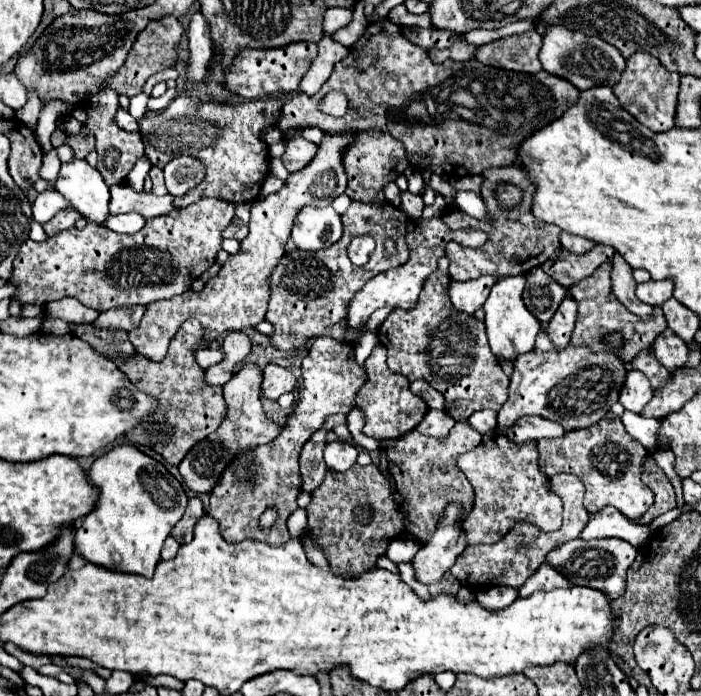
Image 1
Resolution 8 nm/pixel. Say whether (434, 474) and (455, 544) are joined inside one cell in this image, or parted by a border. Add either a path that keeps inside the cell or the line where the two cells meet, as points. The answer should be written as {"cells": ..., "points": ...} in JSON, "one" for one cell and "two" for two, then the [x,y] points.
{"cells":"two","points":[[423,544],[434,535],[441,521],[441,516],[449,504],[458,504],[464,517]]}

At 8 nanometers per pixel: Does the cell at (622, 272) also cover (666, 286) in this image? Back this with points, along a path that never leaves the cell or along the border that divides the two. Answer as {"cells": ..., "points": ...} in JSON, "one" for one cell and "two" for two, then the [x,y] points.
{"cells":"two","points":[[637,284],[637,289],[635,292],[636,297],[638,297],[640,301],[643,301],[648,305],[655,306],[656,309]]}

